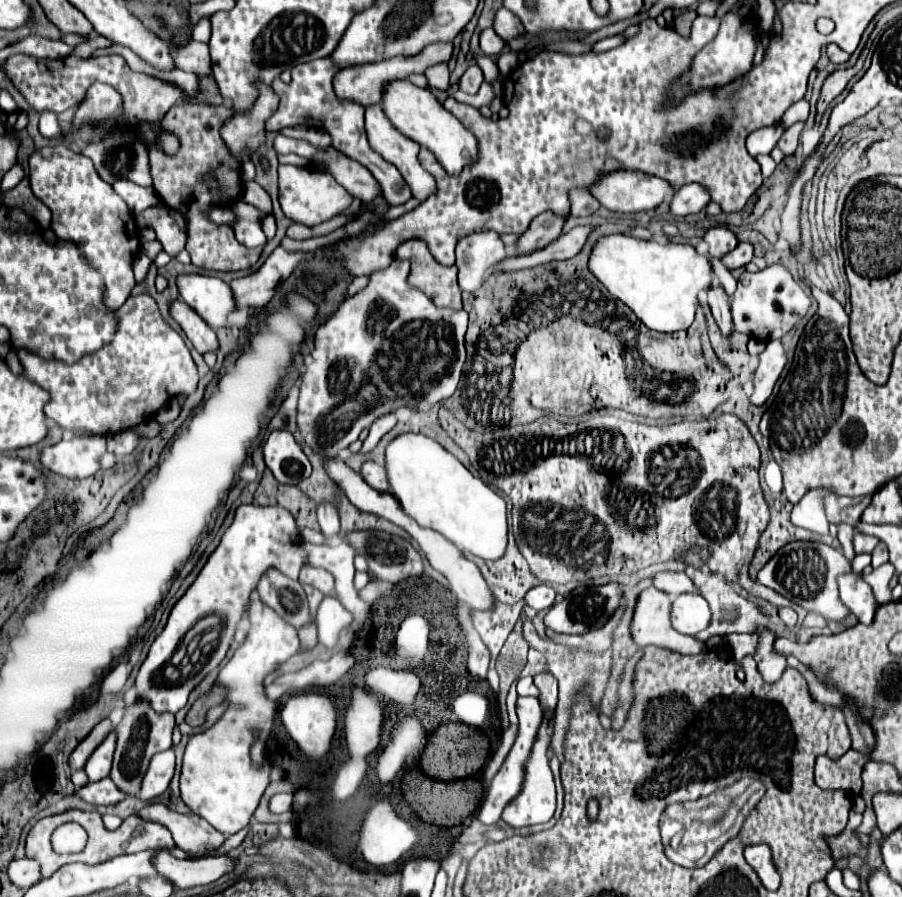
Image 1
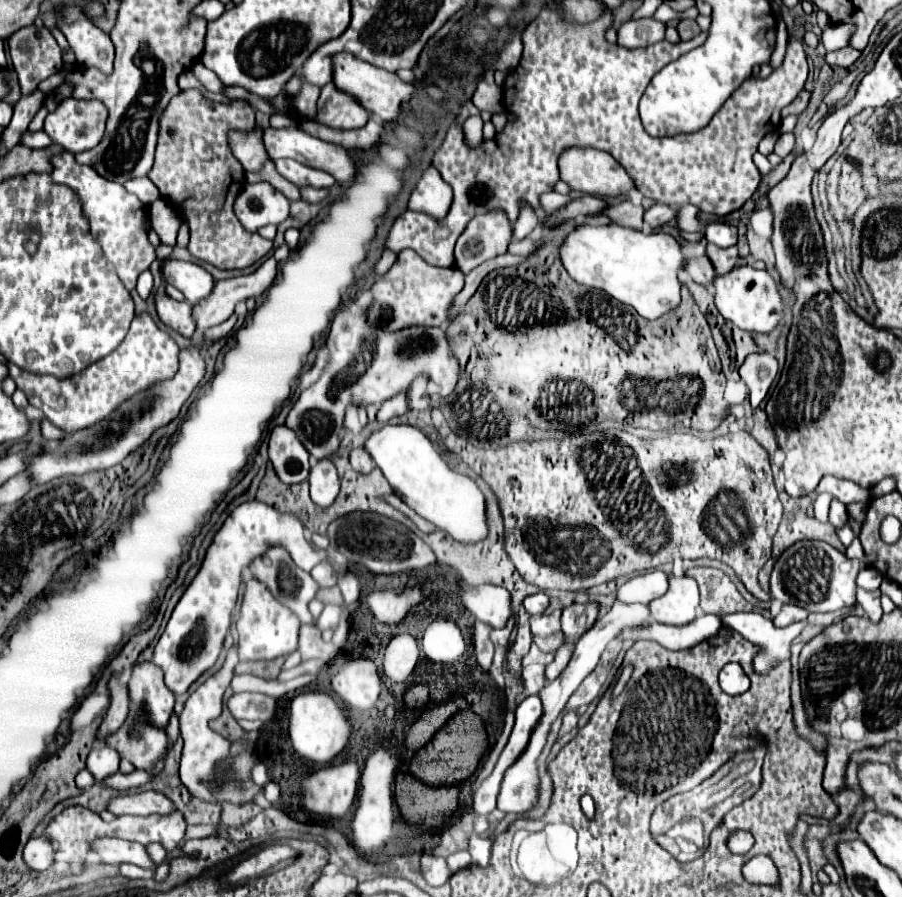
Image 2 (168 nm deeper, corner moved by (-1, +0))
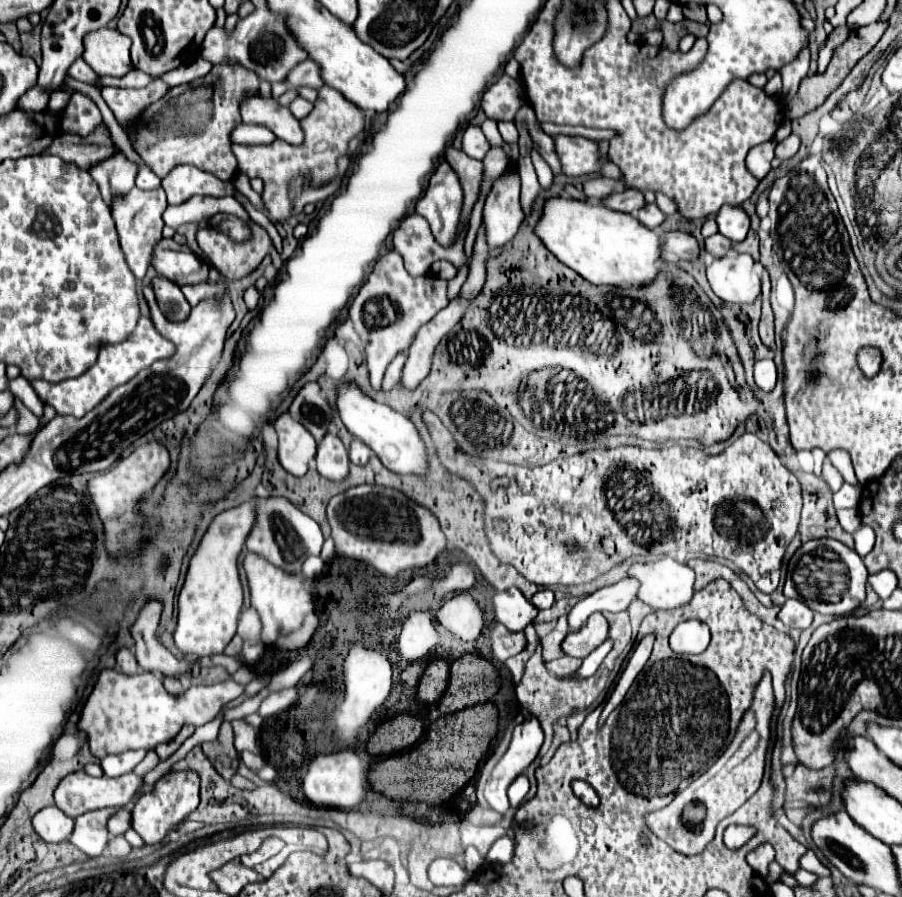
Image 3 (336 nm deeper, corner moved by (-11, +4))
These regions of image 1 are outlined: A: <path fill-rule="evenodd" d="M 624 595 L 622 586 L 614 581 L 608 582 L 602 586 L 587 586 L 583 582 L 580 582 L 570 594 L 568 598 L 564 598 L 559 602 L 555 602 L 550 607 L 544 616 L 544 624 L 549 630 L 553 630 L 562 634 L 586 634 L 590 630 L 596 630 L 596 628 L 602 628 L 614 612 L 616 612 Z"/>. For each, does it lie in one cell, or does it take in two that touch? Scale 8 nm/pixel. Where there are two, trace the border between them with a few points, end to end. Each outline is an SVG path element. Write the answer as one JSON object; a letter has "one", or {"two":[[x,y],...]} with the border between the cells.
{"A":"one"}

